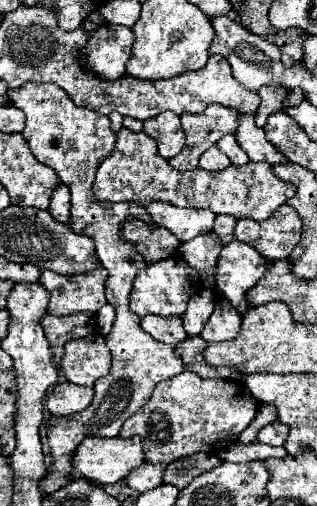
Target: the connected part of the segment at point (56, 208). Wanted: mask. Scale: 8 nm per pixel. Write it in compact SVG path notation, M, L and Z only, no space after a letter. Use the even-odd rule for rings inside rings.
M62 183L56 187L54 195L52 195L52 201L50 201L50 209L52 217L60 223L70 223L70 195L68 195L68 189L62 187Z

